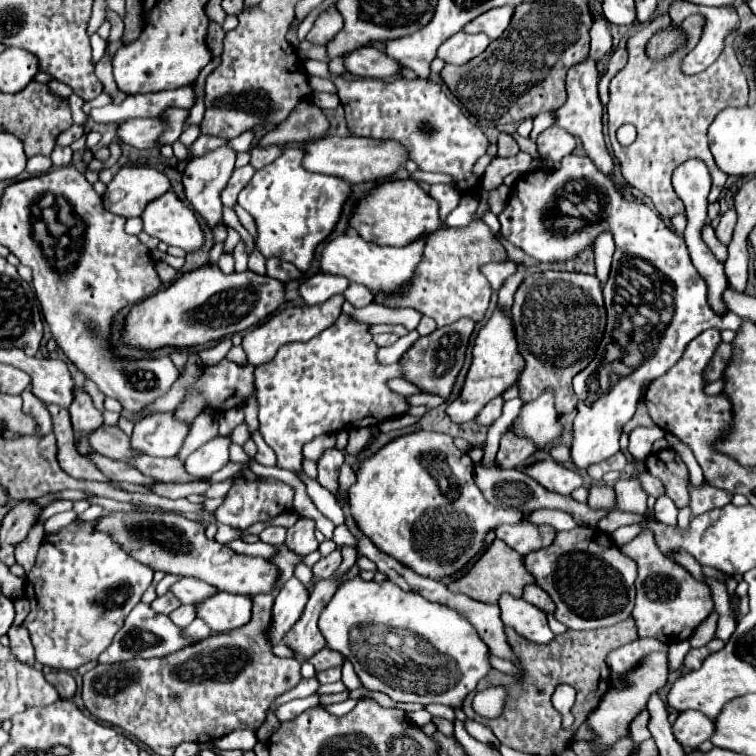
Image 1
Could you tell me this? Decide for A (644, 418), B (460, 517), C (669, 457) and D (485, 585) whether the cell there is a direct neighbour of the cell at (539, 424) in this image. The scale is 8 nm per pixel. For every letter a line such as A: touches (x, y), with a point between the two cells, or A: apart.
A: apart
B: apart
C: apart
D: apart

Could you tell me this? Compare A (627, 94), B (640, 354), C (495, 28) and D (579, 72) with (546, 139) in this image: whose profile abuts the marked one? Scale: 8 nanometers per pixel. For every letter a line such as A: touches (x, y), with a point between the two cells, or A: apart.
A: apart
B: touches (567, 155)
C: apart
D: touches (568, 132)

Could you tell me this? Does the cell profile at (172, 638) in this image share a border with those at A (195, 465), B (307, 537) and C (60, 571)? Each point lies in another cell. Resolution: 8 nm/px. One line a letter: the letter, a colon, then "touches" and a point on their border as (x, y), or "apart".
A: apart
B: apart
C: touches (118, 629)

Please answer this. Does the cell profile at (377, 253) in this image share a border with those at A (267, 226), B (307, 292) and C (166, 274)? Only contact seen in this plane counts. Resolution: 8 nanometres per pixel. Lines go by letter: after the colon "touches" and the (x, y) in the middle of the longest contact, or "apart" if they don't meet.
A: touches (322, 243)
B: touches (335, 274)
C: apart

